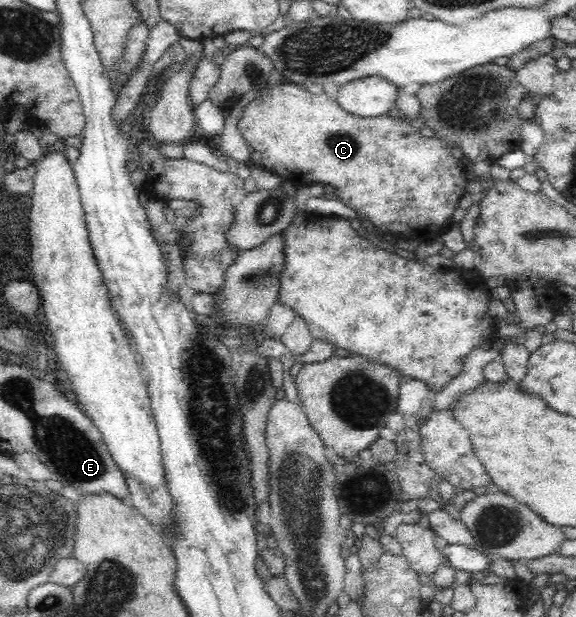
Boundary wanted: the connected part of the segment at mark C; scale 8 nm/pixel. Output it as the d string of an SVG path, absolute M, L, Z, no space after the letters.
M297 84L274 88L272 94L265 94L258 100L258 110L244 110L237 127L252 150L252 162L259 168L270 170L295 185L308 181L330 184L335 190L334 198L367 216L382 232L419 241L425 247L448 230L454 210L466 193L464 162L456 159L442 141L420 136L418 129L403 117L362 118L350 114L337 102L328 100L326 93L314 95Z

